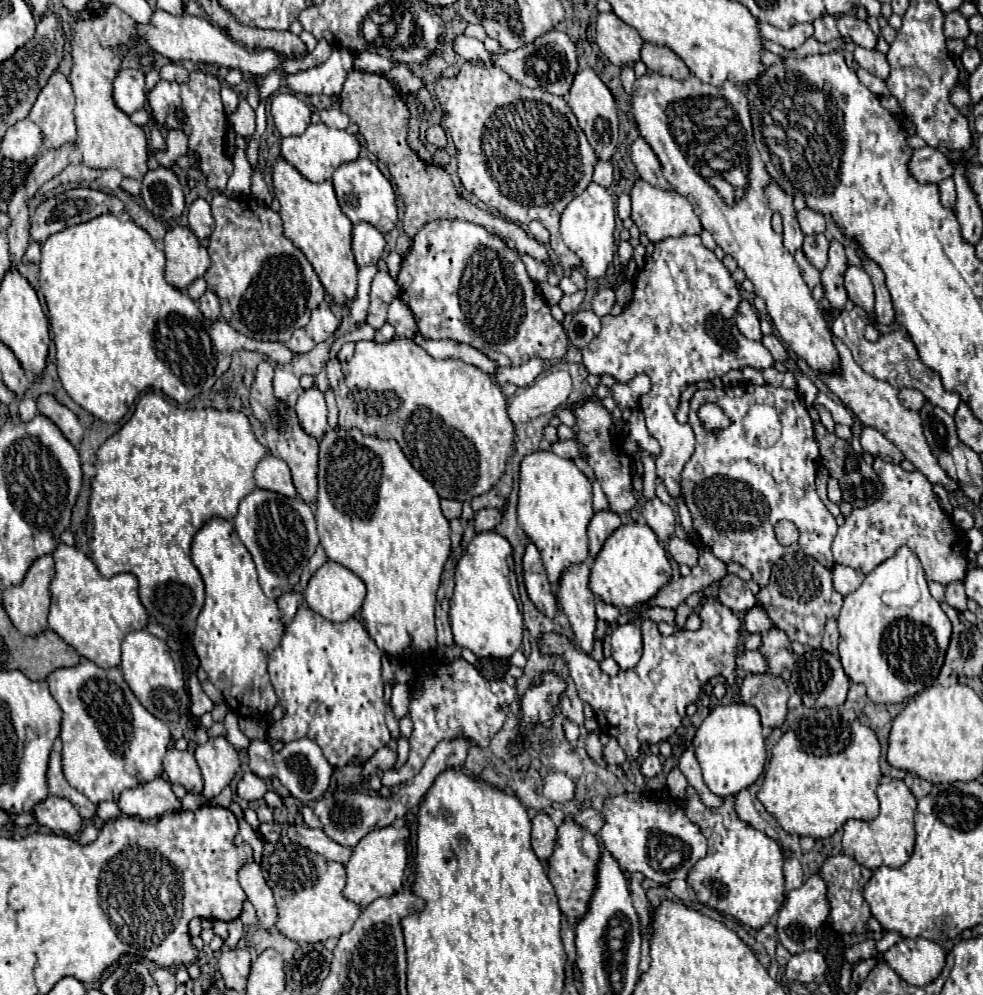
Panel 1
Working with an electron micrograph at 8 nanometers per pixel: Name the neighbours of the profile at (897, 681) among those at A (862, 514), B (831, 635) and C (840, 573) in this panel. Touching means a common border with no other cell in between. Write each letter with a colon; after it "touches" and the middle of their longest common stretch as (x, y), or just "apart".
A: touches (893, 555)
B: touches (838, 637)
C: touches (857, 588)

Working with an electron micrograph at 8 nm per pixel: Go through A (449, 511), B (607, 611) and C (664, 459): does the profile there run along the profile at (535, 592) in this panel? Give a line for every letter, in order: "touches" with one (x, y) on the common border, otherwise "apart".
A: apart
B: apart
C: apart

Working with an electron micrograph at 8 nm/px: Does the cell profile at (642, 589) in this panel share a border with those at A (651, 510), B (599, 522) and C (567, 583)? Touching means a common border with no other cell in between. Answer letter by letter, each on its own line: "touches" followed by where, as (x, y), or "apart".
A: touches (653, 532)
B: touches (606, 539)
C: touches (589, 580)

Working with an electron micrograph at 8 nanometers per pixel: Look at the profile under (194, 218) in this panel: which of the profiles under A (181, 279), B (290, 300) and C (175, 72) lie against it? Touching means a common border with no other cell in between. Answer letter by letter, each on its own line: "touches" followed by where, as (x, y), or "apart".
A: touches (193, 233)
B: touches (212, 216)
C: apart

